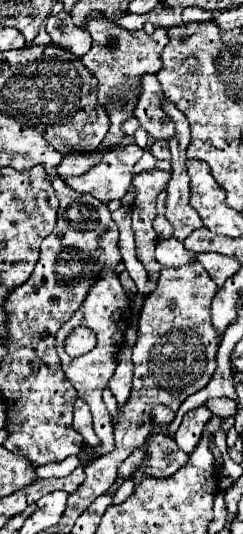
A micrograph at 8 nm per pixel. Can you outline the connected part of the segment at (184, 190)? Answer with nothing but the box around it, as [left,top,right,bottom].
[162,98,204,242]

